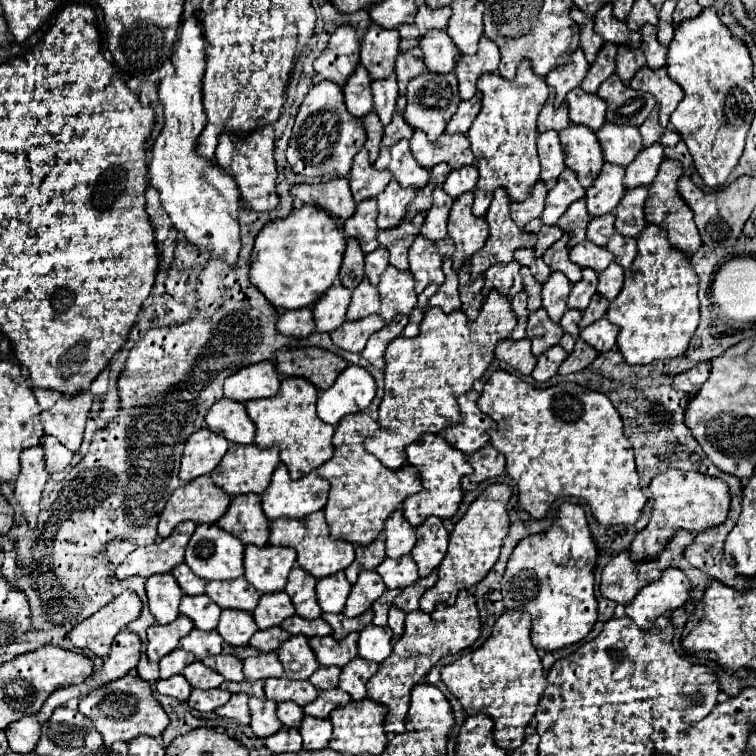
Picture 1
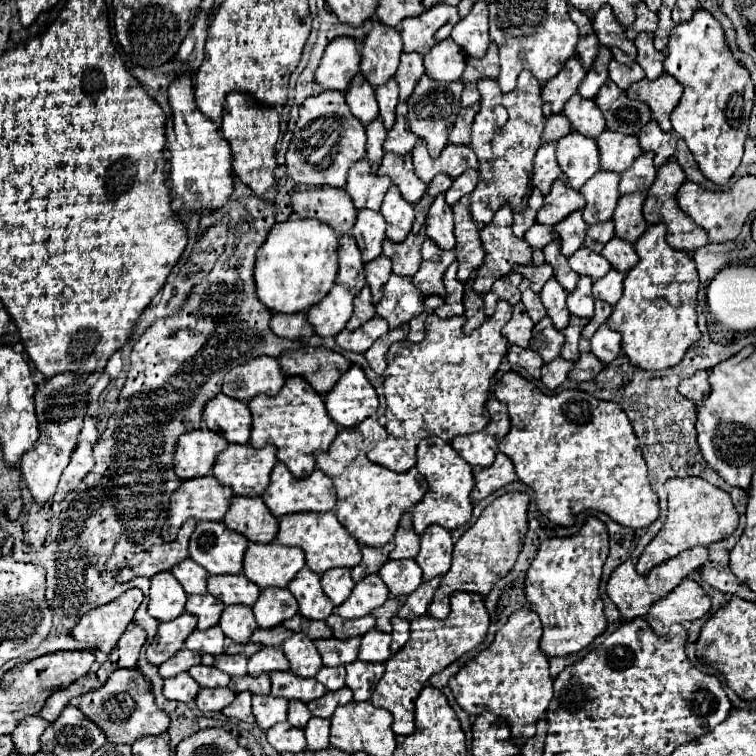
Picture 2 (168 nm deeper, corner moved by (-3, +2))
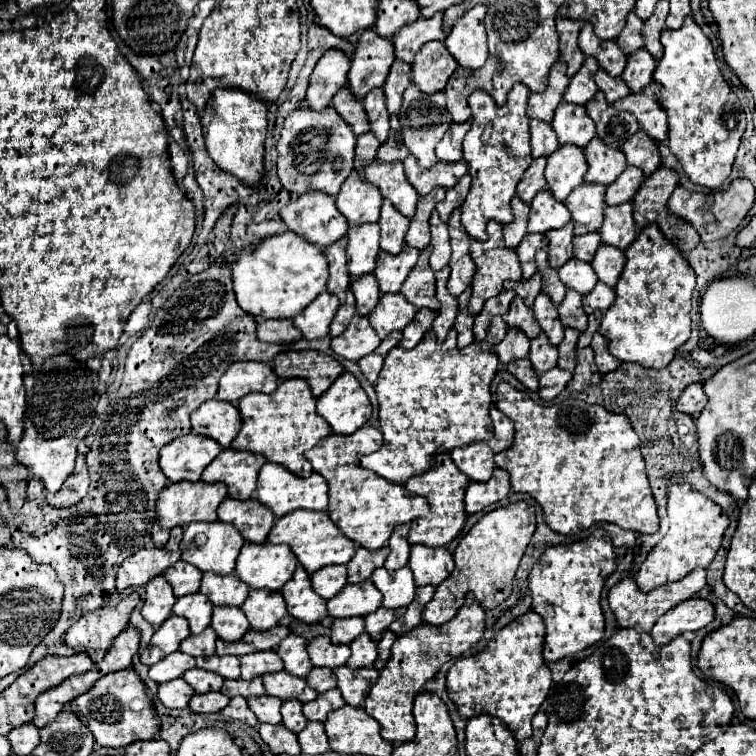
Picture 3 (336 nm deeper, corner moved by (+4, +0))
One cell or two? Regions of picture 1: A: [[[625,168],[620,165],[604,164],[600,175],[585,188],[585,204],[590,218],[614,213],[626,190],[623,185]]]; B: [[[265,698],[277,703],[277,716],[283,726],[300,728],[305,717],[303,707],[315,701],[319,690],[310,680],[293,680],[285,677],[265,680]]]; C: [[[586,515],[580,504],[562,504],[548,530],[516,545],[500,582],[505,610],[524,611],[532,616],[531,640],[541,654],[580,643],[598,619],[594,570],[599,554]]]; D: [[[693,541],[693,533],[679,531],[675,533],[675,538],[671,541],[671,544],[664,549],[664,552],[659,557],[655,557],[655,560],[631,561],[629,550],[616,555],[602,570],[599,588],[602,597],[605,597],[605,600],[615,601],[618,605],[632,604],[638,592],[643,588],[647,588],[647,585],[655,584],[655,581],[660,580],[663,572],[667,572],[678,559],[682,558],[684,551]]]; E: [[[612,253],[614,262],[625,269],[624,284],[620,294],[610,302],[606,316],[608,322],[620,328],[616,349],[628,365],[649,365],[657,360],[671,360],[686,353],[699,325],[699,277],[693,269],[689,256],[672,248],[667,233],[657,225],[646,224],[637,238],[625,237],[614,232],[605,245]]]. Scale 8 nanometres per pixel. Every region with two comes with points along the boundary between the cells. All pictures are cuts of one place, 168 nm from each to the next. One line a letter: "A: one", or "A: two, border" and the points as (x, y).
A: one
B: two, border (277, 703), (293, 701), (302, 707)
C: one
D: one
E: two, border (636, 238), (637, 252), (631, 265), (625, 270)

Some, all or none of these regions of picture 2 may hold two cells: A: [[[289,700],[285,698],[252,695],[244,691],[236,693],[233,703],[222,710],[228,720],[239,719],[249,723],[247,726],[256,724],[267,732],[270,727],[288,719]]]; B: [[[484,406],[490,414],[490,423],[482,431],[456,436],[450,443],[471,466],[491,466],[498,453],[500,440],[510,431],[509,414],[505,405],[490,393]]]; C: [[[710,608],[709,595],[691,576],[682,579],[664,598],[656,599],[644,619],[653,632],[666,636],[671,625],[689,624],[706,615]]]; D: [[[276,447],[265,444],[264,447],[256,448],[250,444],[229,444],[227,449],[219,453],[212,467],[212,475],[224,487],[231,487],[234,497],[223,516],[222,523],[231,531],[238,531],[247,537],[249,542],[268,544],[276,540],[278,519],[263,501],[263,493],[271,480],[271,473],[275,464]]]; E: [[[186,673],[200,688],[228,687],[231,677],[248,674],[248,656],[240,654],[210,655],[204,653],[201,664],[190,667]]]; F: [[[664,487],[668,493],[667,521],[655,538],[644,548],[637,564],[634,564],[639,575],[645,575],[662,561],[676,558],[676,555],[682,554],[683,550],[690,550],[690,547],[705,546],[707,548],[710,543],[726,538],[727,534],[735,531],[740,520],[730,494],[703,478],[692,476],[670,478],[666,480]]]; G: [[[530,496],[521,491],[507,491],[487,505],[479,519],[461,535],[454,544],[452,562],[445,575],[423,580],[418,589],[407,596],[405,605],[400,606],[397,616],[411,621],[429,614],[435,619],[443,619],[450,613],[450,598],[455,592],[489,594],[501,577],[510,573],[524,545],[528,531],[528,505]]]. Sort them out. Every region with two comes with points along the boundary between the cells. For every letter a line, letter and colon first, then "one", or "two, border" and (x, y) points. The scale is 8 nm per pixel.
A: two, border (252, 695), (251, 709), (256, 723)
B: one
C: one
D: two, border (234, 495), (248, 496), (261, 496)
E: two, border (201, 664), (214, 666), (224, 670), (231, 676)
F: one
G: two, border (442, 576), (440, 583), (432, 594), (427, 609), (428, 613)

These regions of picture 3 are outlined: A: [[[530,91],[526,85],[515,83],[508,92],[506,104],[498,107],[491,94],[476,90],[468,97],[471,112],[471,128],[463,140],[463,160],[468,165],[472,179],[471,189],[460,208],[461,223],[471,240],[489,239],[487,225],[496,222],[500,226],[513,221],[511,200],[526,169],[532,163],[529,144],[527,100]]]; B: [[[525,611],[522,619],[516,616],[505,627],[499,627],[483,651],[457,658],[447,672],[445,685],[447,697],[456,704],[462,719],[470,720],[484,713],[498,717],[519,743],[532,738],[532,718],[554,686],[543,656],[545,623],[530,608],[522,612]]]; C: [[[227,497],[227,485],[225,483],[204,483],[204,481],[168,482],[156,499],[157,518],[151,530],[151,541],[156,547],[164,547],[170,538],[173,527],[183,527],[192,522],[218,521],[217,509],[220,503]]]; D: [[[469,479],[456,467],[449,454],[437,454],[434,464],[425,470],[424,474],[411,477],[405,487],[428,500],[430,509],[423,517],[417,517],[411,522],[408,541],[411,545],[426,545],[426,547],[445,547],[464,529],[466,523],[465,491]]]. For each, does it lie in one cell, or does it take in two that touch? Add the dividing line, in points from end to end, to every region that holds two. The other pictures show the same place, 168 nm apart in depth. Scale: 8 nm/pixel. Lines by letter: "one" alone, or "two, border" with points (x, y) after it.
A: one
B: one
C: one
D: one

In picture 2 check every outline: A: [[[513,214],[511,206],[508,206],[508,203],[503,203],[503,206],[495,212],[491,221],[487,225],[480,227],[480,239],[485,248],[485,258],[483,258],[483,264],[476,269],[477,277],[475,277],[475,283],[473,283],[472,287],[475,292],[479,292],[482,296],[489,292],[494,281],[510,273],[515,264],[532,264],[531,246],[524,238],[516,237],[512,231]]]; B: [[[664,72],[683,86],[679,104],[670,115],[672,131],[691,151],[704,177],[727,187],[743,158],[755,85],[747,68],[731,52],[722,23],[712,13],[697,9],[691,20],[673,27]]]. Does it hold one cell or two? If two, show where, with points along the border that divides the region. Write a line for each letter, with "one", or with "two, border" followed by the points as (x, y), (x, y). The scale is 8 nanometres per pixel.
A: one
B: one

